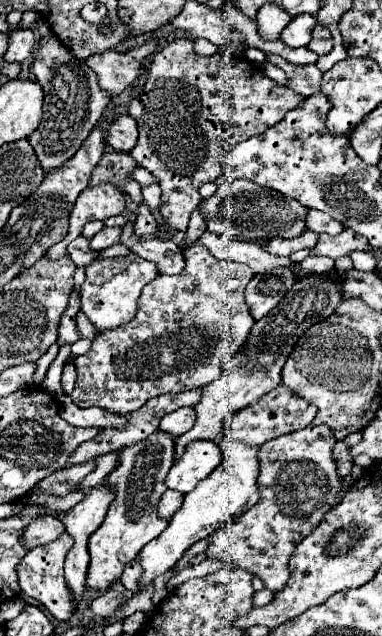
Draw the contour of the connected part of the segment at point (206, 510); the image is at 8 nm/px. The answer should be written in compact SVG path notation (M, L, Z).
M227 437L219 445L223 451L221 465L217 465L217 469L205 481L201 481L191 493L185 495L183 507L179 509L179 513L173 515L169 527L155 541L145 545L145 549L141 551L139 563L145 571L141 579L141 587L149 585L155 577L171 569L193 543L209 537L217 529L231 525L259 501L259 489L257 489L259 447L251 447L251 445L245 445L241 441L227 439Z

